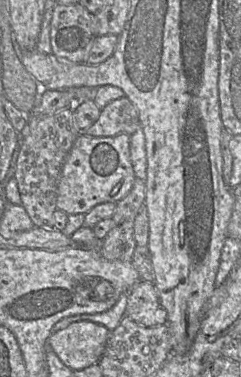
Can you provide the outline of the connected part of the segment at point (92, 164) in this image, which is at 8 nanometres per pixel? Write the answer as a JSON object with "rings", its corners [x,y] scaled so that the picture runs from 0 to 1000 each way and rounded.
{"rings":[[[328,355],[257,443],[237,509],[237,554],[295,568],[357,568],[390,546],[485,538],[544,504],[564,472],[539,419],[539,361],[369,363]]]}

